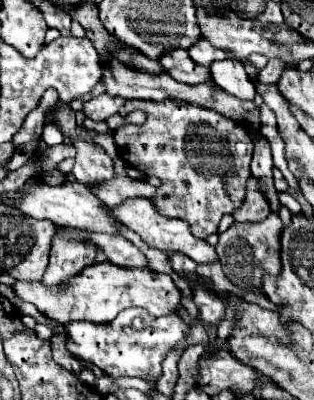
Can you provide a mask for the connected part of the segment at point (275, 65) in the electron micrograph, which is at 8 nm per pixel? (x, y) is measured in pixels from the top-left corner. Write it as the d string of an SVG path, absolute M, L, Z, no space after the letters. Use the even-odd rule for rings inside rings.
M279 59L269 61L265 65L265 69L259 71L259 83L265 83L265 85L277 83L277 79L281 77L281 69L283 69L283 61L279 61Z

